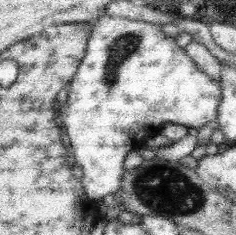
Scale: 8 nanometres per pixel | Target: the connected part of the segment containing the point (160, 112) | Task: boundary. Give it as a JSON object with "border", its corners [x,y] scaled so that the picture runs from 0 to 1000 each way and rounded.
{"border":[[[496,68],[403,77],[343,247],[284,374],[284,434],[250,460],[250,511],[301,613],[297,681],[343,715],[343,791],[377,860],[504,817],[521,677],[610,591],[674,570],[699,523],[839,549],[915,498],[932,374],[877,311],[843,298],[742,170],[708,157],[682,106],[623,102]]]}

